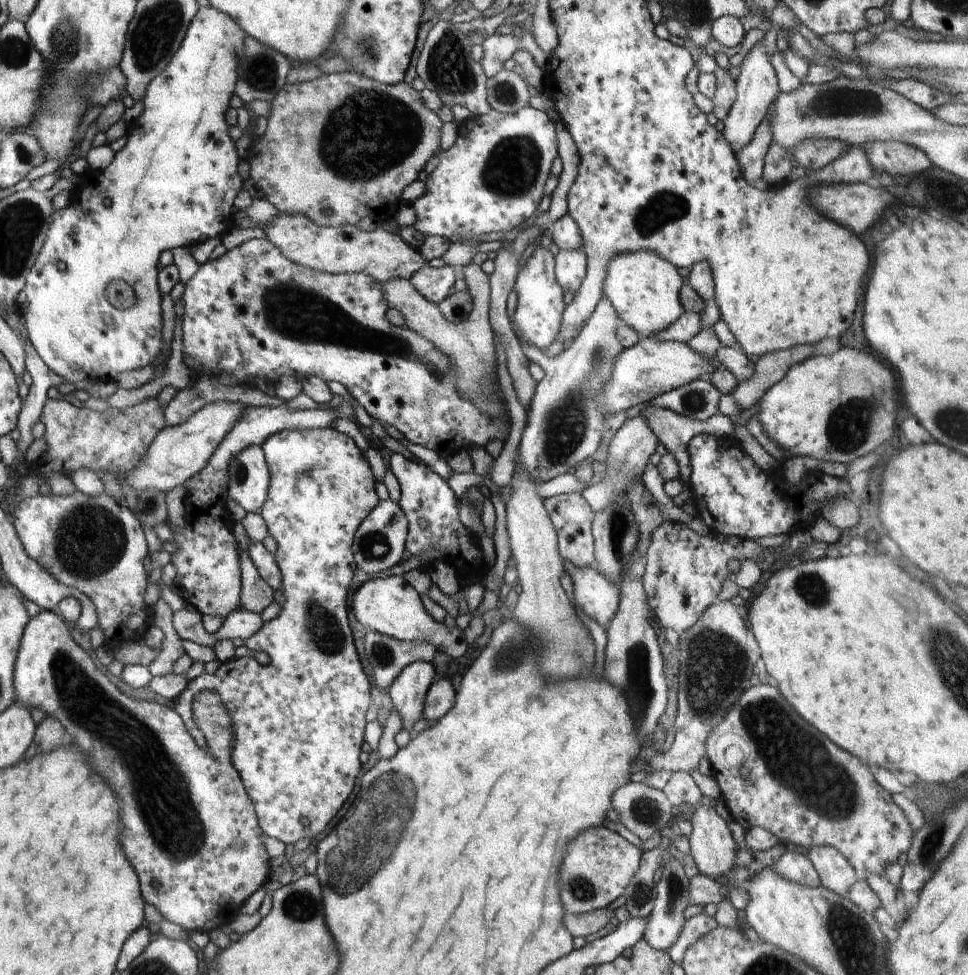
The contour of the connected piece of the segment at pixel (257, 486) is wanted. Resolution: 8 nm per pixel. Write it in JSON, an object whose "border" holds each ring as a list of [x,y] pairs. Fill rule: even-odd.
{"border":[[[246,446],[228,466],[229,498],[247,513],[259,513],[268,498],[269,480],[270,470],[262,447]]]}

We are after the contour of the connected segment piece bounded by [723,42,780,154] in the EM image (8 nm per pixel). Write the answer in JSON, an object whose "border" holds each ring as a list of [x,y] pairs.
{"border":[[[757,44],[748,49],[748,54],[744,58],[740,68],[740,76],[735,81],[737,98],[730,108],[724,122],[724,137],[732,146],[735,154],[744,149],[754,137],[758,126],[763,122],[771,108],[774,100],[779,94],[779,83],[775,69],[772,67],[769,48]]]}

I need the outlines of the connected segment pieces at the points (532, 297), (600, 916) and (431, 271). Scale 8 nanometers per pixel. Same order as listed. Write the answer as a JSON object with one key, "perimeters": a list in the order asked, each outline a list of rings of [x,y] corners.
{"perimeters":[[[[547,243],[536,247],[524,267],[519,270],[514,289],[517,290],[518,306],[511,319],[515,336],[527,344],[536,346],[541,352],[548,350],[555,343],[563,326],[564,292],[555,280],[555,259]]],[[[608,908],[592,910],[592,912],[582,914],[572,914],[566,912],[564,916],[564,928],[573,937],[582,936],[582,938],[592,937],[604,930],[613,920],[615,912]]],[[[427,263],[409,279],[421,296],[436,305],[448,297],[455,281],[455,274],[449,265],[440,269],[432,268]]]]}

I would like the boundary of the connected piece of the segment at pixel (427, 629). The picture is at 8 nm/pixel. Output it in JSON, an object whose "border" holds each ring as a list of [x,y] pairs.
{"border":[[[402,575],[374,578],[362,583],[354,592],[352,610],[362,626],[401,641],[432,642],[437,652],[448,654],[451,660],[464,656],[468,650],[464,630],[457,626],[448,628],[443,620],[432,618],[424,608],[420,594]]]}

